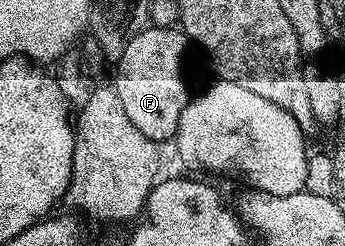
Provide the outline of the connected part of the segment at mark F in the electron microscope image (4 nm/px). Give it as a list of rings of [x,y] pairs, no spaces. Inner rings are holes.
[[[146,27],[142,33],[135,35],[131,43],[127,43],[127,51],[115,63],[117,69],[117,82],[115,88],[119,95],[119,103],[123,103],[123,111],[127,111],[127,119],[147,135],[147,139],[164,143],[165,140],[176,138],[179,119],[185,106],[191,100],[191,92],[181,78],[181,52],[187,46],[187,38],[177,27]]]

